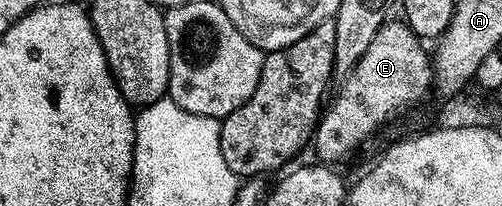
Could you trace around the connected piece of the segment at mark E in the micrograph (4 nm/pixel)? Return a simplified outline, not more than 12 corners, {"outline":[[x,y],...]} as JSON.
{"outline":[[387,20],[312,138],[319,162],[352,156],[431,92],[431,54]]}

